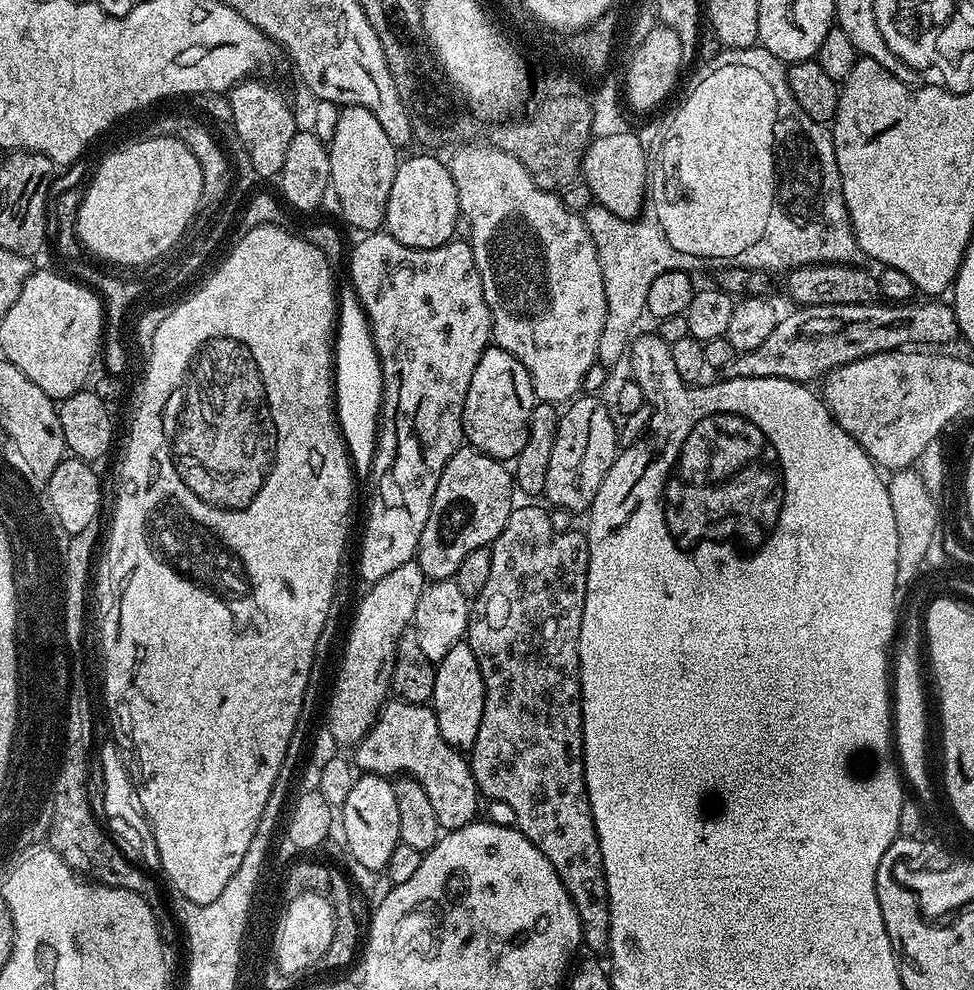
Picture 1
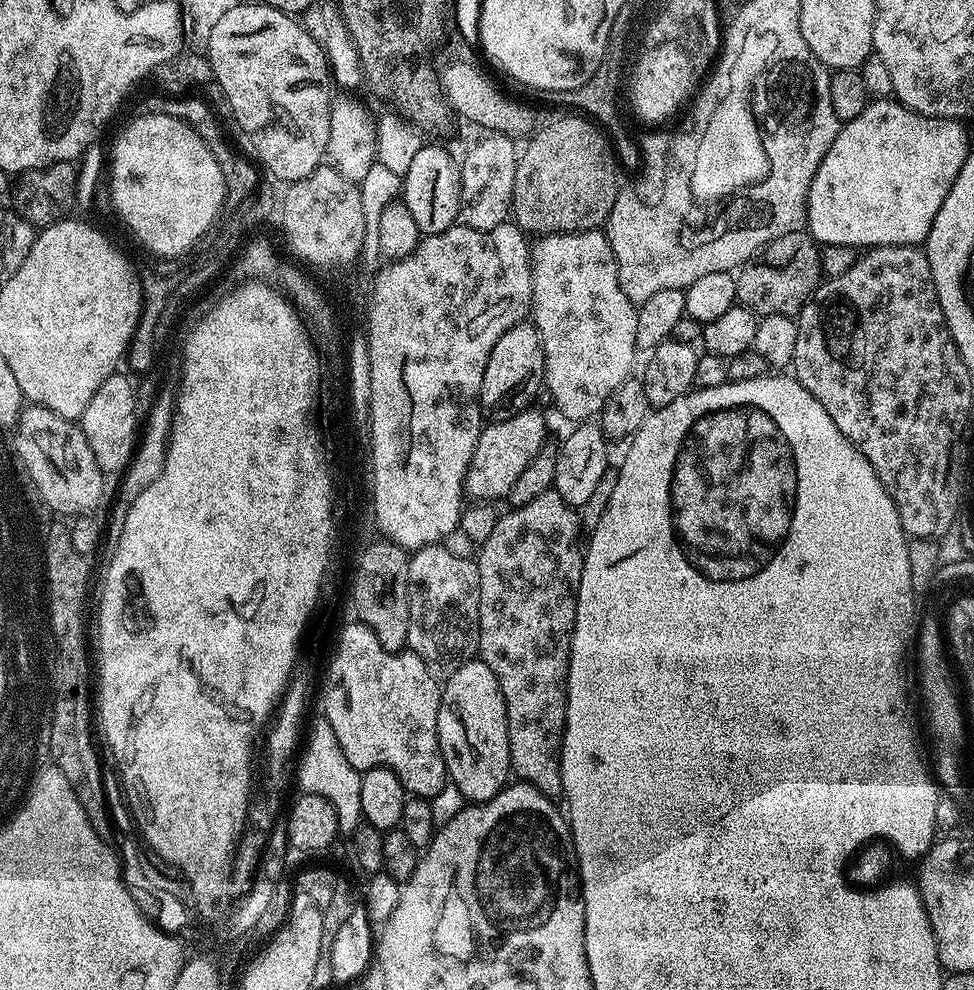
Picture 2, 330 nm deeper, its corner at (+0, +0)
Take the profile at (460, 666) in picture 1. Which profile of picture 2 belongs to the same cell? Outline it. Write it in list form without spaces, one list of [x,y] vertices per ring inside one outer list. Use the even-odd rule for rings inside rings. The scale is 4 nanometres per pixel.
[[[479,658],[467,660],[458,670],[454,670],[452,677],[443,681],[438,710],[438,742],[448,771],[448,779],[461,791],[465,801],[485,804],[509,783],[512,759],[508,741],[506,702],[502,698],[498,678],[494,678],[494,670],[490,670],[490,666],[483,664]]]

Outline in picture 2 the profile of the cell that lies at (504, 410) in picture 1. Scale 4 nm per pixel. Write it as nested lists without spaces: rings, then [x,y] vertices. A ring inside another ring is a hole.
[[[516,324],[494,342],[490,358],[486,362],[486,374],[482,378],[480,411],[489,421],[505,420],[533,403],[544,382],[544,351],[535,324]]]

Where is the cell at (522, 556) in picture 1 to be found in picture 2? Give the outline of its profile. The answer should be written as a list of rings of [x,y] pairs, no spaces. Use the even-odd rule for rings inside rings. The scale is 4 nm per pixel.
[[[555,487],[546,490],[546,494],[538,494],[534,502],[526,502],[526,506],[512,508],[501,515],[490,536],[478,548],[478,567],[480,569],[480,642],[478,658],[490,670],[494,670],[494,678],[498,678],[498,686],[502,690],[502,698],[506,702],[506,718],[508,719],[508,741],[510,742],[511,771],[516,772],[521,781],[533,784],[542,794],[556,798],[561,795],[560,787],[560,743],[564,740],[564,724],[568,709],[568,663],[572,653],[572,631],[576,625],[576,591],[582,579],[582,552],[576,549],[576,532],[581,531],[580,517],[577,509],[571,508],[561,498]]]

